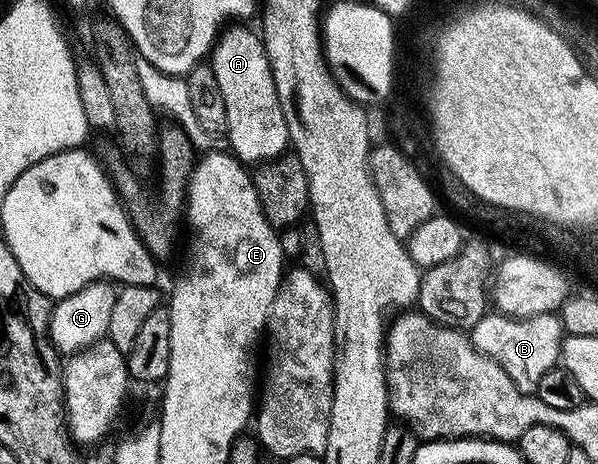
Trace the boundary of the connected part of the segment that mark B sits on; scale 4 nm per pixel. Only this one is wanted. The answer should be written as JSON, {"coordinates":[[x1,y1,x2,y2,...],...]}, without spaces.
{"coordinates":[[487,312,469,331,469,336,478,351,501,364,518,390,534,392,537,391,540,376,559,365,564,322,553,313,534,318,512,318,499,312]]}

